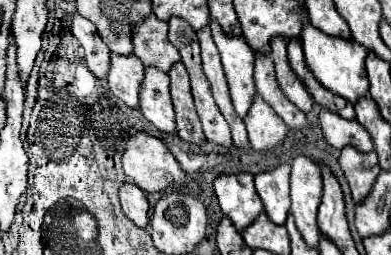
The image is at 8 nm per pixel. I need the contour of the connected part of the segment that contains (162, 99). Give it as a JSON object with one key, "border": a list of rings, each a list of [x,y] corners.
{"border":[[[145,67],[145,79],[139,87],[139,109],[157,129],[175,133],[175,111],[169,95],[169,77],[157,67]]]}

